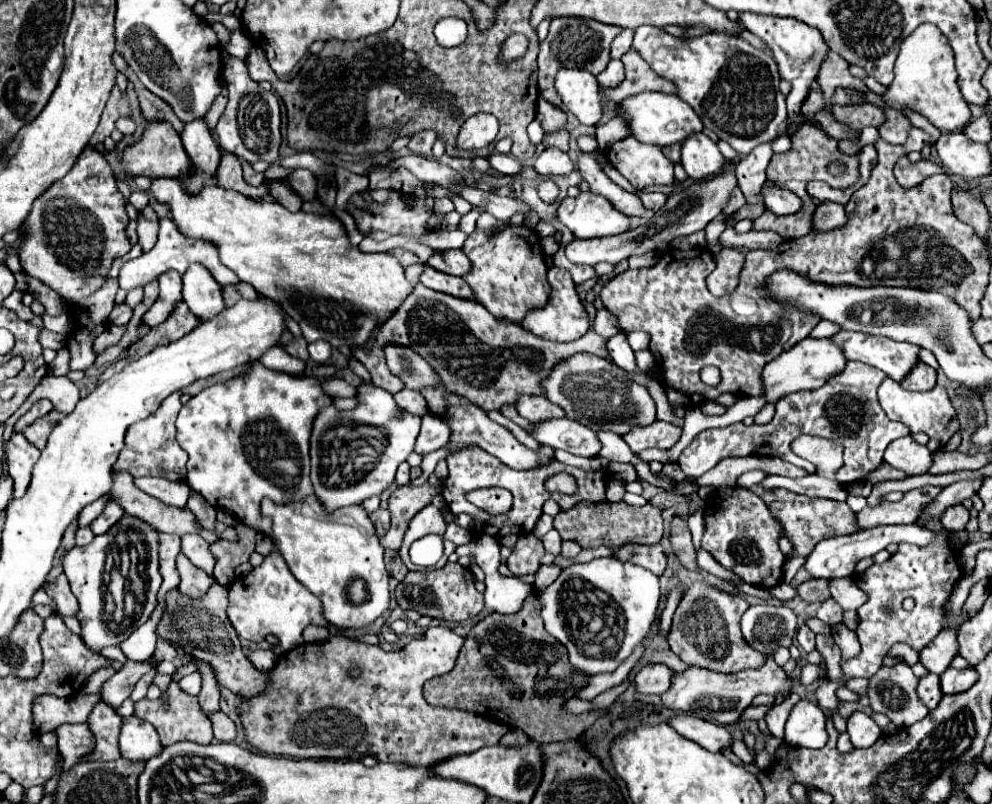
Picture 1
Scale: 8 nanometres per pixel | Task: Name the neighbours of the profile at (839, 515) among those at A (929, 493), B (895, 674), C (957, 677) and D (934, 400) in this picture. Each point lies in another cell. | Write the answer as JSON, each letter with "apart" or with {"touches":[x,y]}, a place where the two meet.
{"A":{"touches":[856,521]},"B":"apart","C":"apart","D":"apart"}

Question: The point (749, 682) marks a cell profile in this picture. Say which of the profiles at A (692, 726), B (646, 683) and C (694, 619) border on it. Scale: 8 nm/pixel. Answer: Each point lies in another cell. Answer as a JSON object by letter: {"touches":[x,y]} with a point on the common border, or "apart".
{"A":{"touches":[701,718]},"B":{"touches":[669,685]},"C":{"touches":[727,673]}}

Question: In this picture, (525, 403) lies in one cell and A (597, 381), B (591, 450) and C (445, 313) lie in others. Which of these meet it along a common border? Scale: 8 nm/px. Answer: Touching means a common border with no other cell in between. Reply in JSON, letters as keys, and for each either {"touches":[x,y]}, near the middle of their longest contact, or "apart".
{"A":{"touches":[555,404]},"B":{"touches":[549,419]},"C":{"touches":[528,395]}}

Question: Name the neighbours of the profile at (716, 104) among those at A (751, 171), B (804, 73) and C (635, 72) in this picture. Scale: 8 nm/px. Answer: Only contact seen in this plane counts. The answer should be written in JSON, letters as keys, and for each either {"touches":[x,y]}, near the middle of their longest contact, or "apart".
{"A":{"touches":[756,146]},"B":{"touches":[775,62]},"C":{"touches":[654,70]}}

